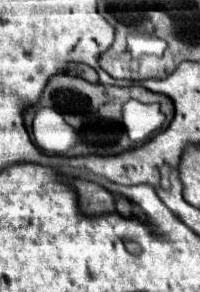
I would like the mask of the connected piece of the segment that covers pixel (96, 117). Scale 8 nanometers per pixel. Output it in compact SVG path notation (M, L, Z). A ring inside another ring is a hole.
M55 75L47 81L47 87L43 89L39 101L31 107L25 109L23 117L25 117L25 125L31 127L33 123L33 115L37 113L37 109L43 107L53 107L55 111L59 111L61 115L65 115L65 121L75 127L81 129L77 131L81 135L81 143L85 147L77 147L77 155L117 155L121 153L121 107L125 101L129 99L139 99L143 103L159 103L163 107L163 113L167 115L167 119L173 119L175 113L175 105L167 95L159 95L153 93L141 85L131 85L131 87L115 87L115 85L101 85L101 83L89 83L81 77L69 77L65 75Z

